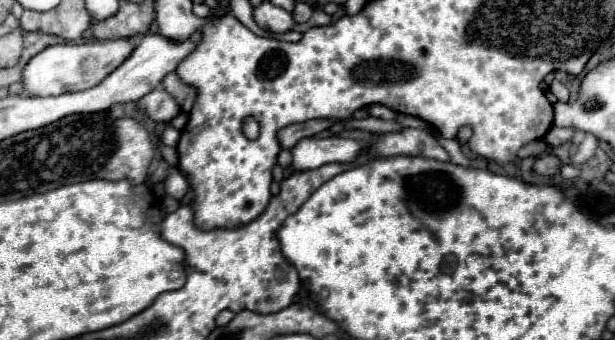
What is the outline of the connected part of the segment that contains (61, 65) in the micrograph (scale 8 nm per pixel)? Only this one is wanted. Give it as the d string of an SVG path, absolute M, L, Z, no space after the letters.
M129 39L95 41L95 43L57 43L45 47L29 59L23 67L23 97L47 97L69 91L83 91L101 83L111 71L115 71L135 49Z

